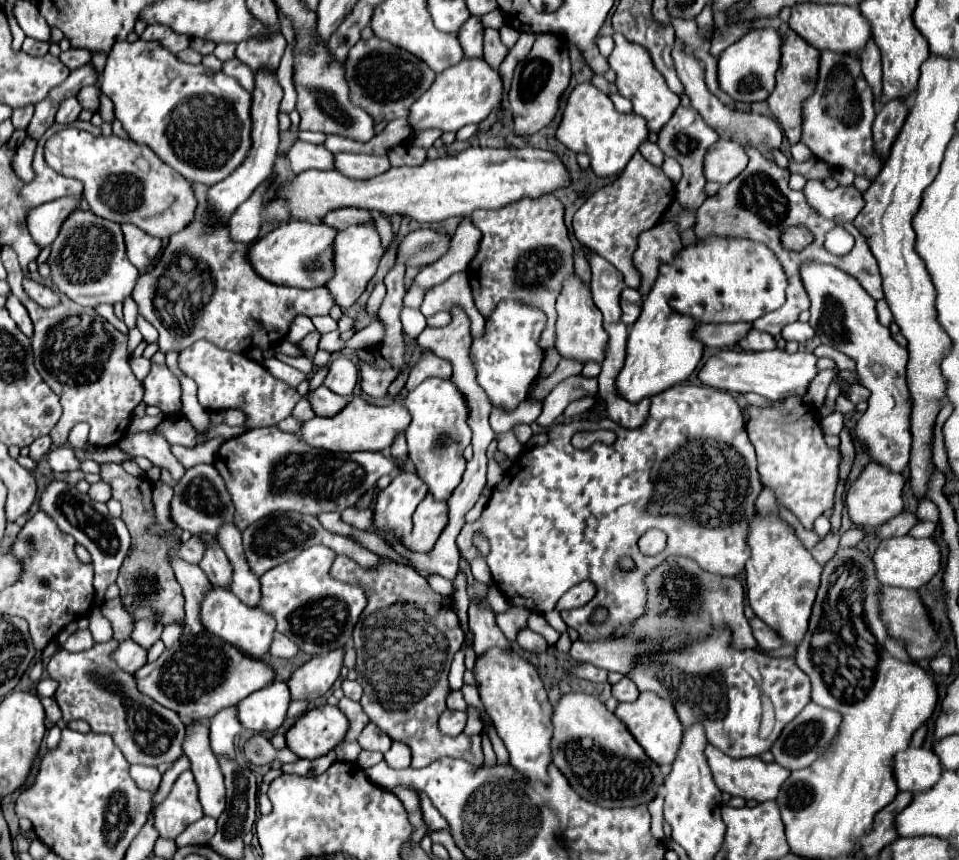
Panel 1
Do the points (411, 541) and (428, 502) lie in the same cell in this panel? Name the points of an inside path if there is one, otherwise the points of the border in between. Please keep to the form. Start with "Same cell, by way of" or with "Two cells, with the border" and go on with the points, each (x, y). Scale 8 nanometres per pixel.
Same cell, by way of (412, 541), (420, 521)

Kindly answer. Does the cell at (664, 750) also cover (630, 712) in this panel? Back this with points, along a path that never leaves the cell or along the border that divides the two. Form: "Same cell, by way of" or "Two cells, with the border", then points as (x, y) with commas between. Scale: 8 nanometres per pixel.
Same cell, by way of (659, 747), (644, 722), (630, 720)

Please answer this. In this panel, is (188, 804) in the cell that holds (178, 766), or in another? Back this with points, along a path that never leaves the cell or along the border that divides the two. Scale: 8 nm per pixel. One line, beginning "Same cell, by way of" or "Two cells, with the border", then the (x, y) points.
Two cells, with the border (153, 809), (159, 807), (166, 799), (181, 773), (190, 770)

